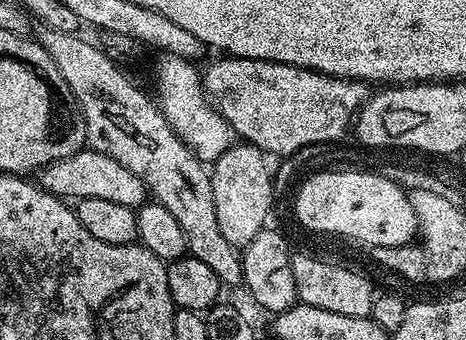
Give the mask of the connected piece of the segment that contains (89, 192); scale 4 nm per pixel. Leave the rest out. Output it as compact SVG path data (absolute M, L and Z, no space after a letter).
M85 147L80 152L39 170L38 184L40 188L61 199L110 199L110 203L122 203L133 207L139 207L146 201L146 186L142 179L138 179L138 175L134 175L134 171L126 171L126 167L114 163L110 155L102 155L91 147Z

